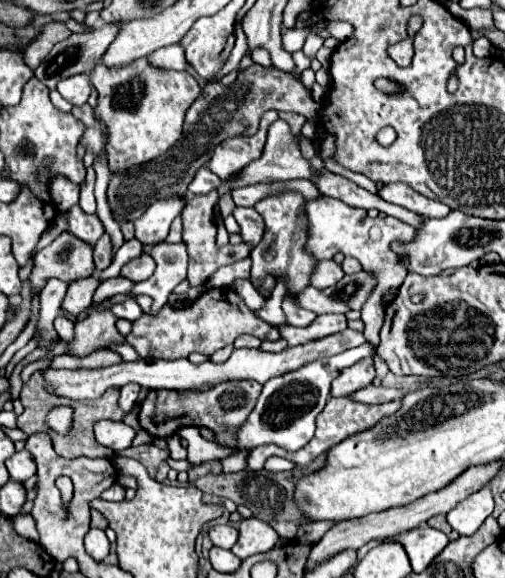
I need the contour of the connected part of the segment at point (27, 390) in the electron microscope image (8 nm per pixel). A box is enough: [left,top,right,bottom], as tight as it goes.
[17,372,63,436]

